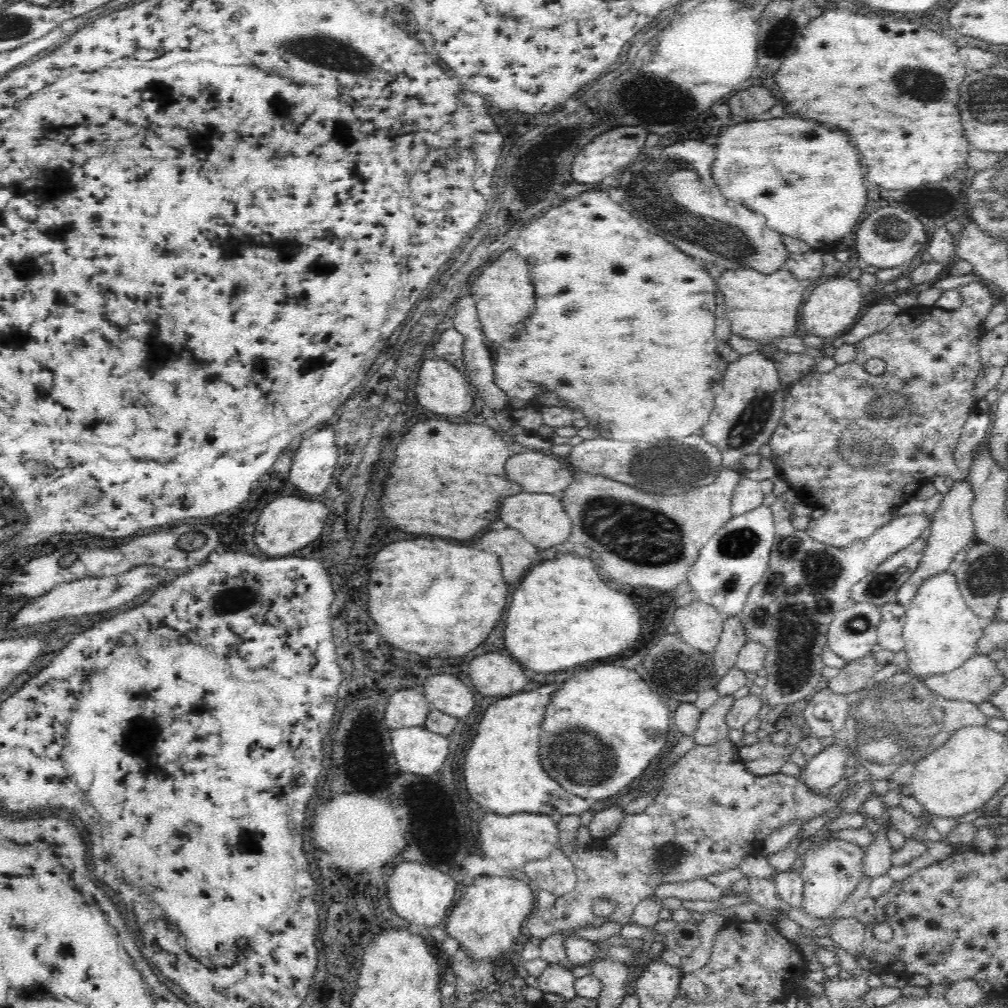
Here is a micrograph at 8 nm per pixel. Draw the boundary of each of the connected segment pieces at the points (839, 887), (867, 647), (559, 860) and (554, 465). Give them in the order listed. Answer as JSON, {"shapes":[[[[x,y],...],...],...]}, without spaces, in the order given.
{"shapes":[[[[828,838],[818,845],[810,846],[803,855],[800,874],[804,879],[803,910],[814,918],[828,918],[858,888],[864,876],[865,848],[851,842]]],[[[868,602],[852,604],[835,615],[827,634],[827,647],[846,663],[870,654],[872,646],[877,644],[877,628],[880,620],[882,620],[880,607]]],[[[556,847],[546,858],[526,862],[522,876],[556,897],[570,892],[577,883],[574,863],[561,847]]],[[[522,450],[506,462],[506,476],[526,493],[561,495],[572,484],[573,469],[566,458]]]]}

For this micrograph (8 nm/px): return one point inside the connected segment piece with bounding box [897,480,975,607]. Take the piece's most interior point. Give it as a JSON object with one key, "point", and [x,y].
{"point":[952,529]}

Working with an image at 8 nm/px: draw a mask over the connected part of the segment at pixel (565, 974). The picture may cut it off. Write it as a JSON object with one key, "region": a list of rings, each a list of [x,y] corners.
{"region":[[[550,963],[537,980],[538,989],[542,993],[553,993],[562,996],[566,1001],[578,998],[574,987],[577,979],[569,968],[563,968],[560,963]]]}

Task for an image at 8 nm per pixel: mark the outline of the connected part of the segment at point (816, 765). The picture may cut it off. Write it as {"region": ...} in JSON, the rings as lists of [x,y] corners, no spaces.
{"region":[[[831,743],[820,754],[808,759],[803,781],[813,793],[825,794],[843,778],[847,758],[839,745]]]}

